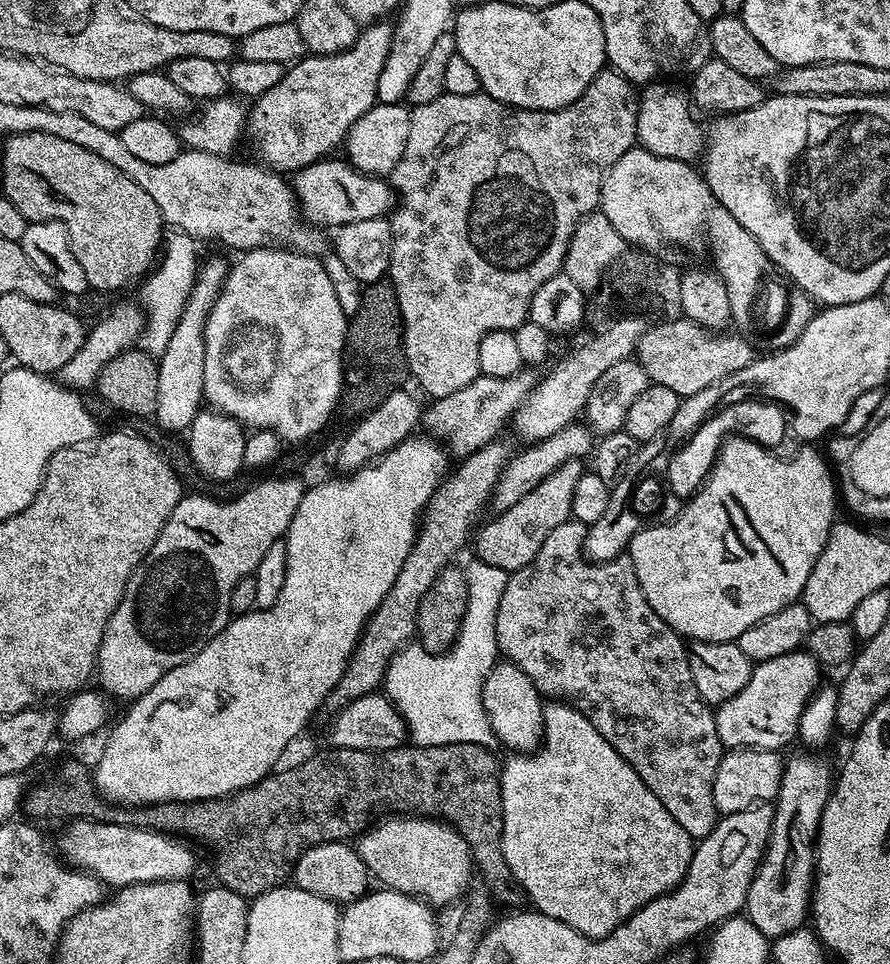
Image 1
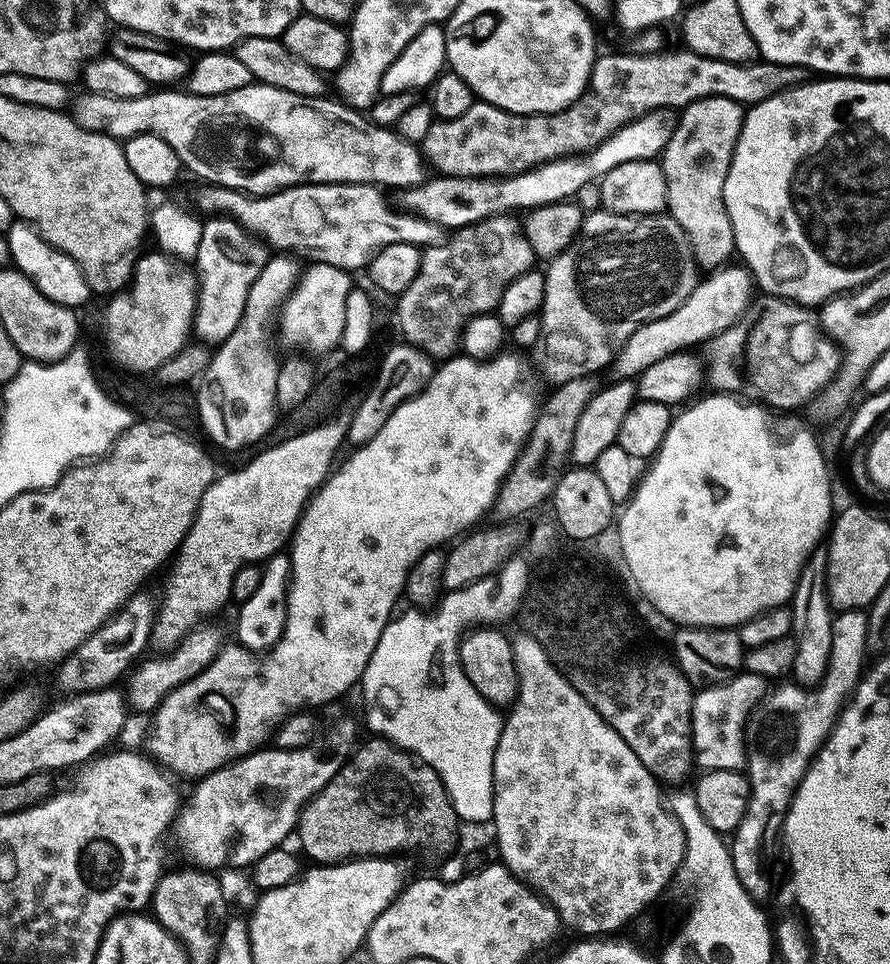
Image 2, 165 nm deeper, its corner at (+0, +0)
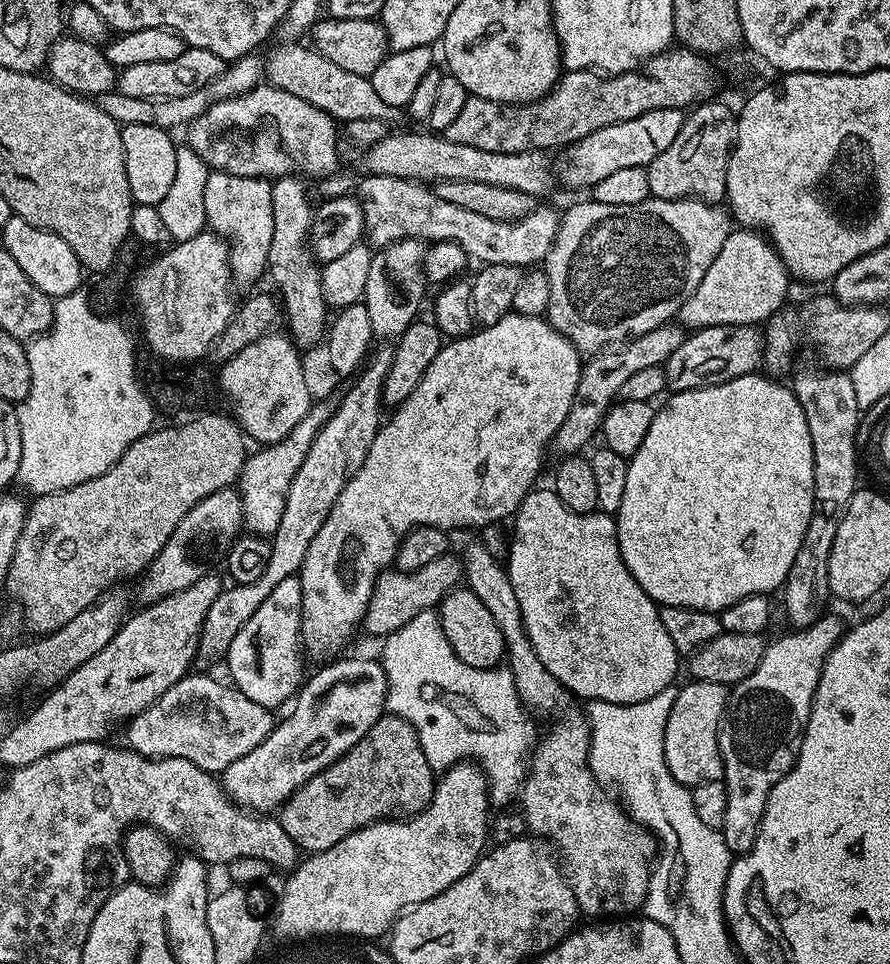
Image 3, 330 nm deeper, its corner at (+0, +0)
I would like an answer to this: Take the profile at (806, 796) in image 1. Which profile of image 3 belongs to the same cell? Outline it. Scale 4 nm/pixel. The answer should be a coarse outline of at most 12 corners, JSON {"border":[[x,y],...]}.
{"border":[[819,616],[765,647],[716,737],[733,854],[796,765],[824,661],[846,631]]}

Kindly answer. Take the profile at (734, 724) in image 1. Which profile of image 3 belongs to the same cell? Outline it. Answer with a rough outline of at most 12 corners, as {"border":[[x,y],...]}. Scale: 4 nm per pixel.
{"border":[[729,689],[676,692],[666,766],[685,786],[724,779],[716,736]]}

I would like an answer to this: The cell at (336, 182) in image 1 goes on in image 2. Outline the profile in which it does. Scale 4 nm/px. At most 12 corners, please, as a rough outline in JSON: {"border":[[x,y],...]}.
{"border":[[655,108],[583,156],[516,176],[433,175],[399,193],[442,230],[573,199],[614,166],[656,160],[677,113]]}

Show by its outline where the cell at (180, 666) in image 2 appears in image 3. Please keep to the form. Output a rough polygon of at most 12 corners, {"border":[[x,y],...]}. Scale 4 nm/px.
{"border":[[380,346],[288,487],[270,563],[225,587],[199,659],[223,661],[278,582],[299,573],[382,423],[395,347]]}

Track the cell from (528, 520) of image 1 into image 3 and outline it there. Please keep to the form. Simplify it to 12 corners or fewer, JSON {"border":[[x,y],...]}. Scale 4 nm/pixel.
{"border":[[459,555],[385,570],[363,631],[383,638],[431,612],[461,583]]}

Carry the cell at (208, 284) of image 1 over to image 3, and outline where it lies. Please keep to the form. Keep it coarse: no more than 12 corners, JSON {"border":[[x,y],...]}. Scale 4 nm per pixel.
{"border":[[211,171],[207,227],[237,285],[265,275],[271,179]]}

